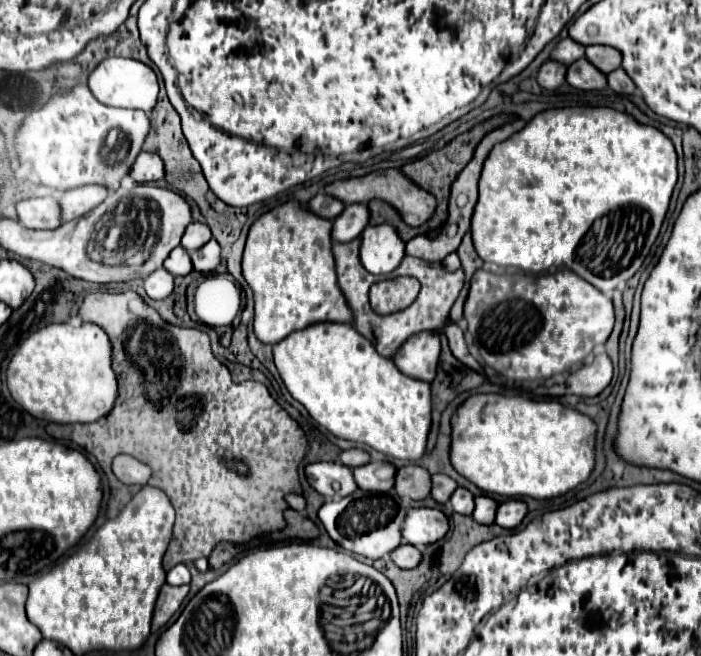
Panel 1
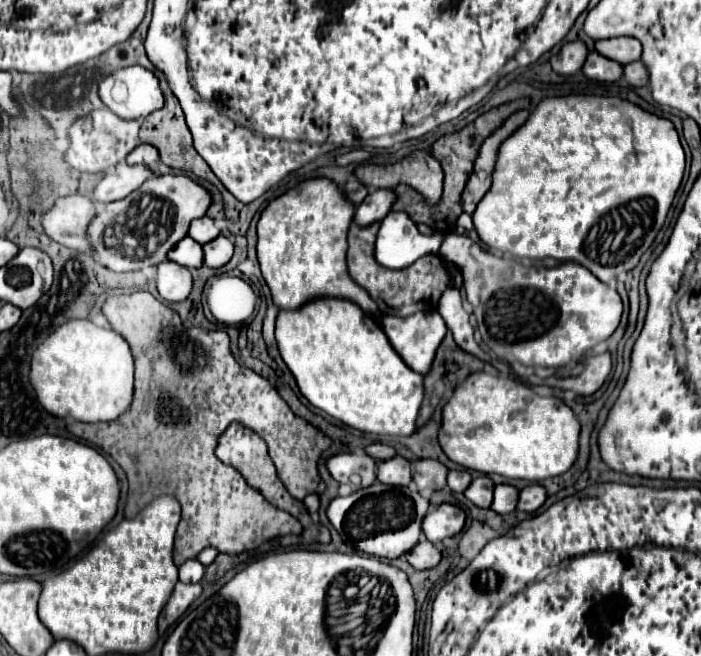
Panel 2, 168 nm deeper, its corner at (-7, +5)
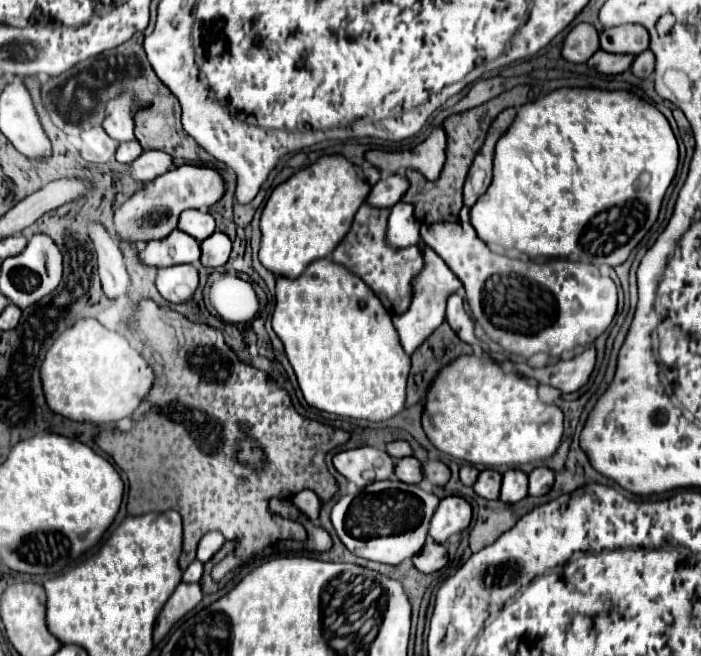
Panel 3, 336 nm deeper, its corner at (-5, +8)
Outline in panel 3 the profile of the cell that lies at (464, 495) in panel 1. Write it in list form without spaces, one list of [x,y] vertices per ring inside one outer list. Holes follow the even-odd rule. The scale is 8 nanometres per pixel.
[[[486,468],[480,472],[480,476],[472,488],[478,496],[482,496],[486,500],[496,500],[498,492],[500,492],[500,482],[502,482],[502,474],[492,468]]]

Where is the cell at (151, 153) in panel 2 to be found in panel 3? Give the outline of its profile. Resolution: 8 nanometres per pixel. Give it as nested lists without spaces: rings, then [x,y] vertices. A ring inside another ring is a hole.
[[[132,140],[132,142],[122,142],[122,144],[118,146],[118,150],[116,150],[116,160],[122,162],[122,164],[130,164],[130,162],[136,160],[142,152],[144,152],[144,150],[142,150],[140,142],[136,142],[136,140]]]

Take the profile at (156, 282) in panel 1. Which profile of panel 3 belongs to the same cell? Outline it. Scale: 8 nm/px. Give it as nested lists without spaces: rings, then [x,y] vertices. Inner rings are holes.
[[[192,264],[160,268],[156,276],[158,292],[174,304],[188,302],[198,286],[198,272]]]

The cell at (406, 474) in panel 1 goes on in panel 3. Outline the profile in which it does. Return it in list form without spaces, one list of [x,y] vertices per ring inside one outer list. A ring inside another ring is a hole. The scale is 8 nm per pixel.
[[[426,460],[424,464],[424,480],[436,484],[436,486],[444,486],[450,478],[450,470],[444,462],[440,460]]]

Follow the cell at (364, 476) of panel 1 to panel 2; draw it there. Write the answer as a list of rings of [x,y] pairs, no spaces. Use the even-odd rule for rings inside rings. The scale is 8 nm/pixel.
[[[392,457],[388,461],[378,461],[378,481],[386,485],[408,485],[412,481],[412,463],[404,457]]]

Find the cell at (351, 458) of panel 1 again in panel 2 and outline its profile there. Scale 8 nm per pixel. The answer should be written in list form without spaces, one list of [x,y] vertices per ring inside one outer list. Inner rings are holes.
[[[372,443],[370,447],[366,447],[366,453],[370,453],[372,457],[376,457],[376,459],[390,459],[390,457],[394,457],[396,455],[396,449],[394,447],[390,447],[390,445],[382,445],[382,443]]]

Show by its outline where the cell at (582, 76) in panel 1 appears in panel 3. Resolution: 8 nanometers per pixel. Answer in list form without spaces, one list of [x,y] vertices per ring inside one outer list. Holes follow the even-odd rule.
[[[598,50],[588,60],[588,66],[596,72],[602,72],[602,74],[620,74],[630,68],[632,60],[634,58],[630,54],[610,54],[610,52]]]

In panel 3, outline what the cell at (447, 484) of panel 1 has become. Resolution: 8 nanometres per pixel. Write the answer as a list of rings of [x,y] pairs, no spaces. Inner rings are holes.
[[[464,464],[460,468],[460,480],[464,486],[472,486],[476,482],[476,478],[478,478],[478,468],[474,468],[472,464]]]

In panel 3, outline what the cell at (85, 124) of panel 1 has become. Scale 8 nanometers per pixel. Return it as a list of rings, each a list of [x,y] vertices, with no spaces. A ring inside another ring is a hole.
[[[92,126],[88,130],[84,130],[82,134],[84,146],[82,146],[82,156],[90,162],[106,162],[118,148],[118,142],[112,140],[102,126]]]

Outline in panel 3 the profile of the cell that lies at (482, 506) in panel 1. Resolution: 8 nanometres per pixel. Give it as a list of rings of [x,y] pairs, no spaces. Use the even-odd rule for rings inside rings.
[[[508,470],[502,478],[500,502],[514,504],[526,498],[526,494],[528,494],[528,476],[522,470]]]

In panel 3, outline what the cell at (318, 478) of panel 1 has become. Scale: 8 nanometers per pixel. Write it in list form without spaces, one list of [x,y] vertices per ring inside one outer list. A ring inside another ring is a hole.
[[[362,446],[354,450],[338,452],[334,458],[334,468],[348,478],[350,482],[364,488],[368,482],[362,478],[362,472],[374,470],[374,480],[386,480],[394,474],[394,458],[390,458],[386,452],[376,450],[372,446]]]

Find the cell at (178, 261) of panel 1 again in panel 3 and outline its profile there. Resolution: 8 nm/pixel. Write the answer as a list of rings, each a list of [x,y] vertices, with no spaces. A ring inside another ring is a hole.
[[[174,230],[168,238],[160,242],[148,242],[146,250],[140,254],[146,266],[164,268],[174,264],[198,264],[200,244],[186,232]]]

